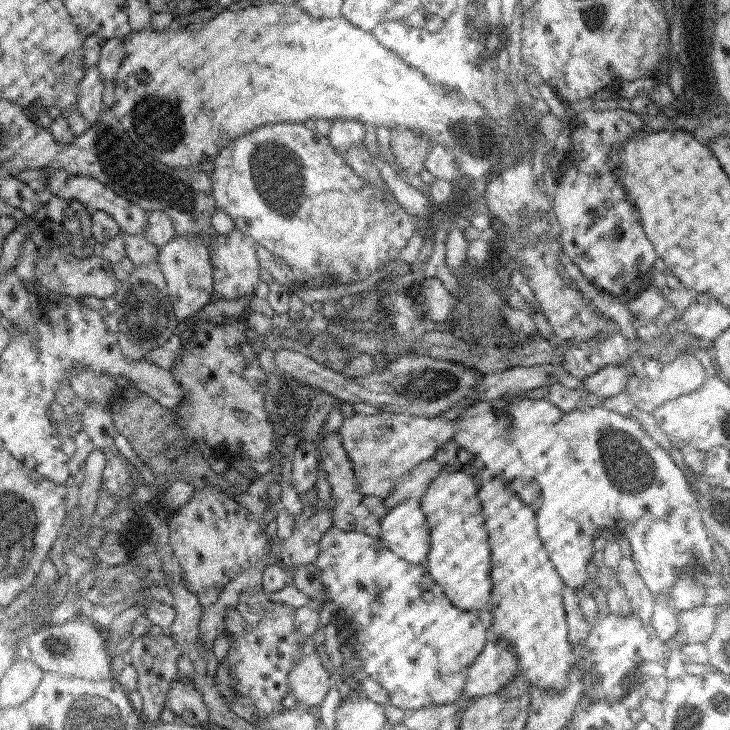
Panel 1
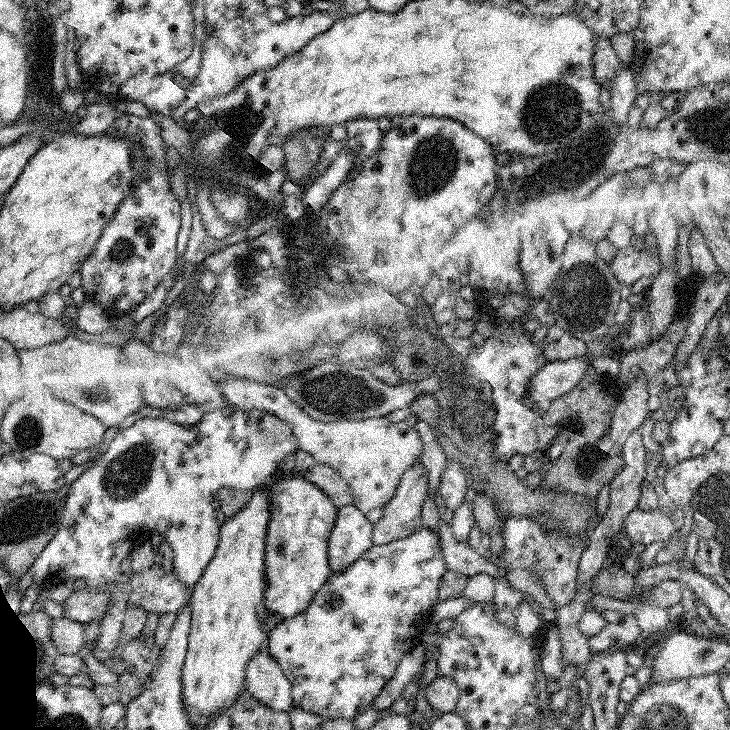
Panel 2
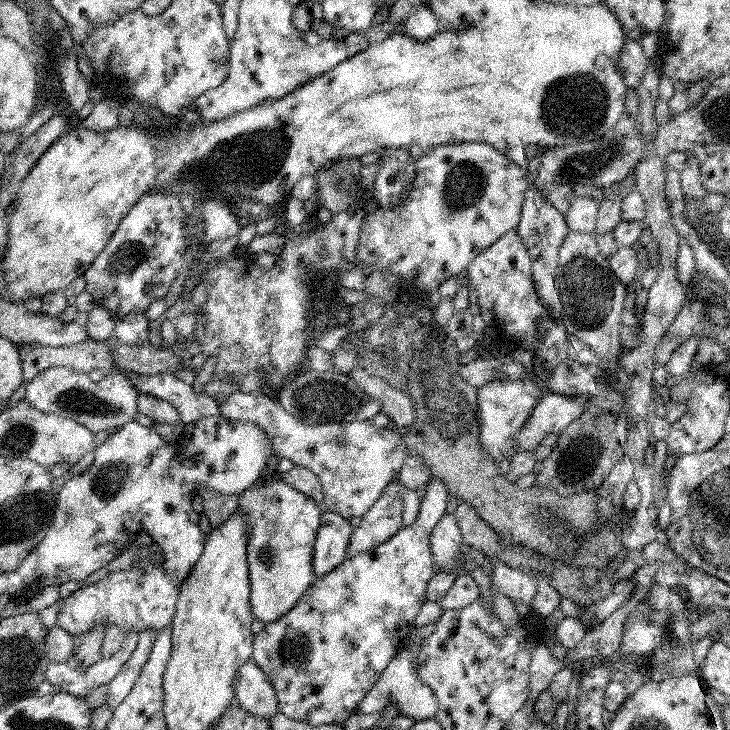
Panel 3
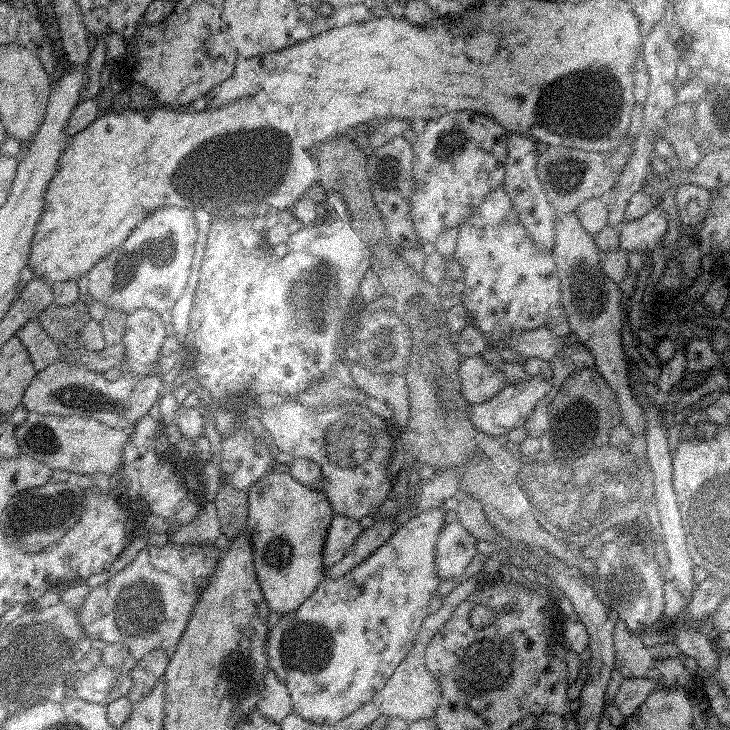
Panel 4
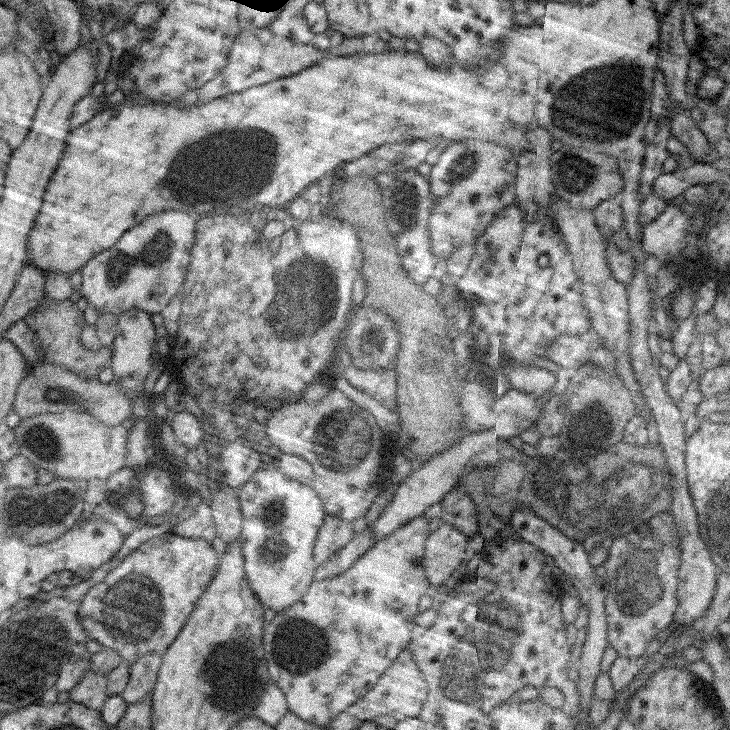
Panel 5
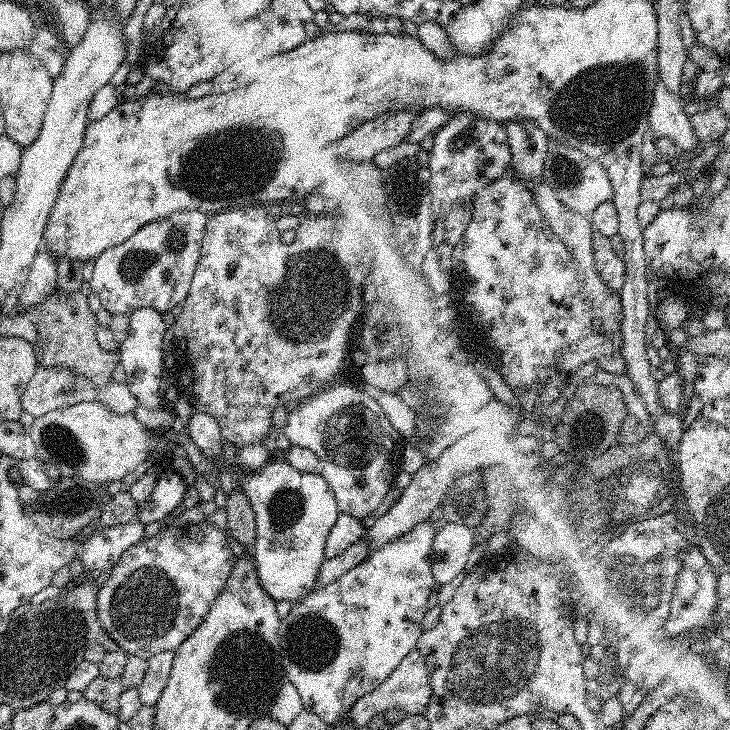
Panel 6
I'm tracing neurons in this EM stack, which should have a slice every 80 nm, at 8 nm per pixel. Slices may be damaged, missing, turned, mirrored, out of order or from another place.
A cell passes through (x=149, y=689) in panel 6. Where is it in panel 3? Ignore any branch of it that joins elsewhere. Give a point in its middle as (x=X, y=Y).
(x=118, y=689)

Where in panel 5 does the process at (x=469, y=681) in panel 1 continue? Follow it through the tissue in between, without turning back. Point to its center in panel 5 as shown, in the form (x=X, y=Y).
(x=271, y=707)

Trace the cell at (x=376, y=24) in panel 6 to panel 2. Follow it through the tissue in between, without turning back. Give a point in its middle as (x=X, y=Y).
(x=239, y=40)

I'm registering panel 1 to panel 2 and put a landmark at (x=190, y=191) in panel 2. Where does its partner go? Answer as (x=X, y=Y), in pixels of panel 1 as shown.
(x=543, y=178)

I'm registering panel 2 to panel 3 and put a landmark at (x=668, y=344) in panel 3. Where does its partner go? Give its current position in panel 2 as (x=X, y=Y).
(x=669, y=346)

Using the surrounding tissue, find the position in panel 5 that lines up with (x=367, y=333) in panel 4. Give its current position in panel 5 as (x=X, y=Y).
(x=356, y=333)

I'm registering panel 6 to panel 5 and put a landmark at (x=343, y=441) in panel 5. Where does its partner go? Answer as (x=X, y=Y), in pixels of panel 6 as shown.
(x=352, y=437)

